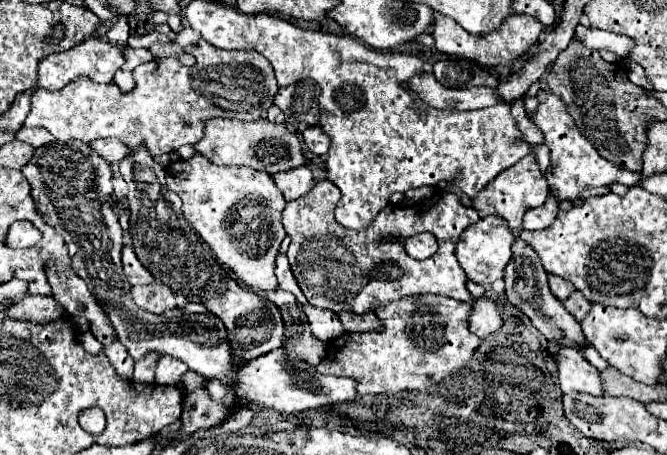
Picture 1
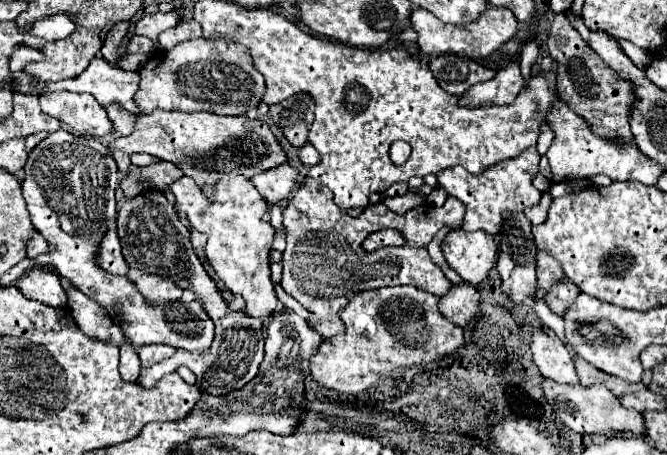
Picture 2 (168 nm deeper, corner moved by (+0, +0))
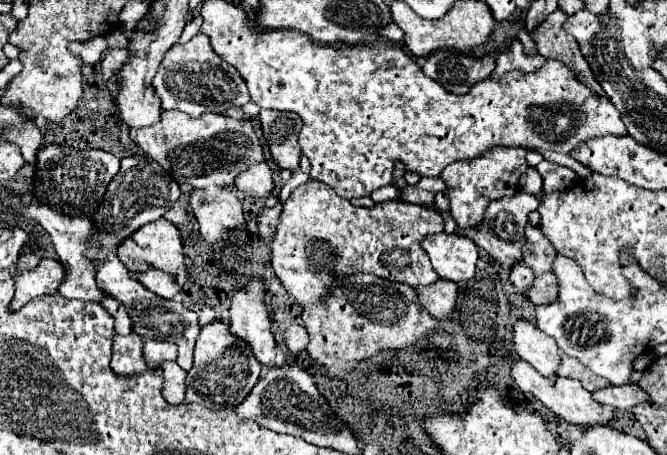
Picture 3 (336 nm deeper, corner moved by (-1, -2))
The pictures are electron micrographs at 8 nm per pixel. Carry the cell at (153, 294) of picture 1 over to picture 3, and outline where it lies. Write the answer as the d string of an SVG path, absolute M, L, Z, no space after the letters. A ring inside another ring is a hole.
M148 270L138 274L138 280L156 296L160 298L174 298L182 288L176 282L176 278L172 274L166 274L162 270Z

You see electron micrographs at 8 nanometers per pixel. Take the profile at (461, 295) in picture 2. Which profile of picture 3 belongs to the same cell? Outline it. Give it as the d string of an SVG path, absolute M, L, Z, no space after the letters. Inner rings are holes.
M438 280L430 288L416 288L420 304L438 320L448 320L456 308L460 288L450 280Z

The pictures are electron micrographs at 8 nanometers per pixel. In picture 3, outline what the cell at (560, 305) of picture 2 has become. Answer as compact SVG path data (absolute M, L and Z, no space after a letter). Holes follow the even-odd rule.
M548 272L548 274L536 276L532 290L528 292L528 298L534 304L552 304L558 300L558 292L560 292L560 284L558 284L556 274Z

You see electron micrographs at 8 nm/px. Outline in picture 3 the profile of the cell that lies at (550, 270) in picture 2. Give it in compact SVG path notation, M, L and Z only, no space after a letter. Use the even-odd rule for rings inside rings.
M530 226L526 230L524 262L534 270L534 274L546 274L552 270L552 260L556 260L554 246L538 232L538 228Z

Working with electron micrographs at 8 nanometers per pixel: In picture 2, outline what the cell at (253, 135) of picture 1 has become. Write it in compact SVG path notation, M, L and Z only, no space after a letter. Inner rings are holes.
M153 110L137 118L135 130L129 136L115 138L109 148L125 154L147 152L159 160L181 166L183 176L195 178L195 168L207 172L235 172L253 178L259 172L287 162L283 148L263 120L249 120L241 116L217 116L209 112L167 112Z

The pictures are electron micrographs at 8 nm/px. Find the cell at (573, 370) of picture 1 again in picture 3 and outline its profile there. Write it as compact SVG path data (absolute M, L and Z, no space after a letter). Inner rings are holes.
M518 320L514 324L514 350L542 376L558 378L556 370L560 366L562 356L560 348L556 346L556 340L542 334L526 320Z

